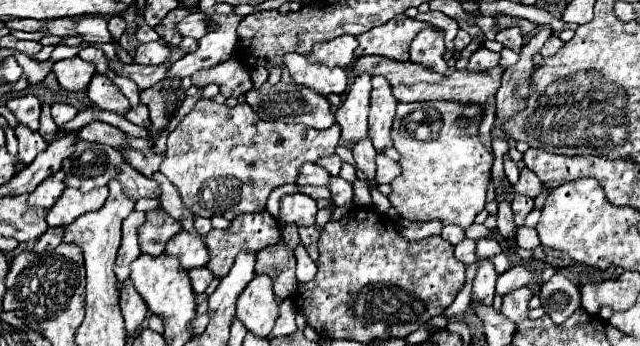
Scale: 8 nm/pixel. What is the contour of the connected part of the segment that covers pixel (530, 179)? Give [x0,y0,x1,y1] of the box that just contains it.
[511,168,543,198]

